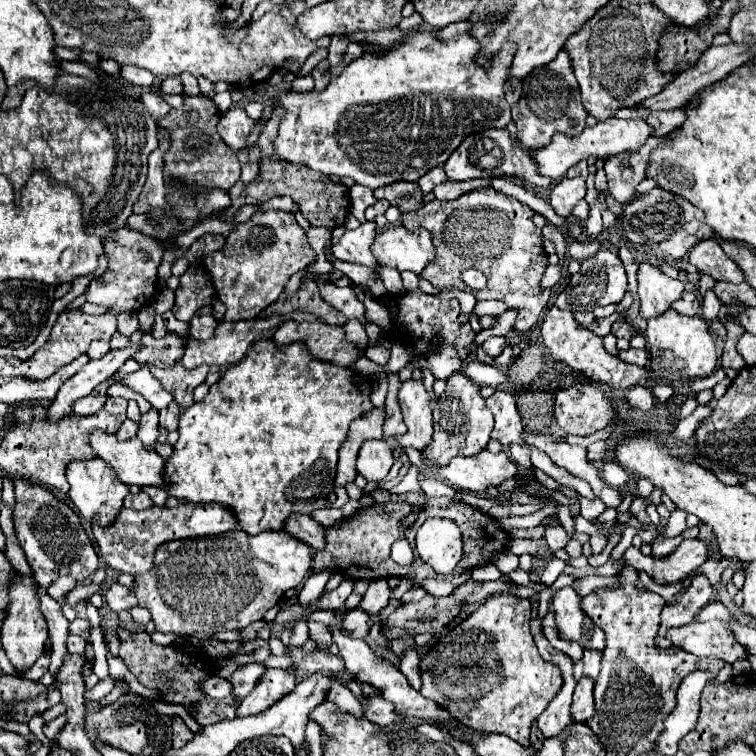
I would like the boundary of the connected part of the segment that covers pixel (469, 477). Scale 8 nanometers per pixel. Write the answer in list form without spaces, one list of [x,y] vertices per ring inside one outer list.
[[[483,450],[479,452],[479,456],[471,456],[471,458],[465,458],[465,456],[457,456],[451,460],[451,464],[447,464],[445,468],[439,468],[439,476],[453,488],[457,490],[467,490],[467,492],[485,492],[489,486],[499,486],[501,482],[513,478],[517,474],[517,464],[509,460],[509,456],[505,452],[489,452],[489,450]]]

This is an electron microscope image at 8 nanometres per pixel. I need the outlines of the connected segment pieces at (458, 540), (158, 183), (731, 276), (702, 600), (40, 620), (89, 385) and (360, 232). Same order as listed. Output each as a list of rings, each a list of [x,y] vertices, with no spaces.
[[[425,520],[417,530],[417,552],[437,574],[451,574],[463,558],[461,528],[455,520]]]
[[[157,128],[157,140],[159,146],[149,156],[149,176],[135,204],[135,212],[149,212],[151,208],[163,208],[163,156],[167,152],[167,144],[171,144],[169,132]]]
[[[709,238],[709,240],[703,240],[703,242],[695,244],[695,248],[689,252],[689,262],[695,264],[701,274],[709,274],[715,280],[743,282],[743,272],[721,250],[721,246],[715,238]]]
[[[693,574],[689,588],[673,604],[663,608],[661,626],[655,644],[659,644],[659,648],[669,648],[671,642],[665,638],[665,632],[693,622],[695,616],[699,614],[699,608],[703,608],[703,604],[707,604],[711,596],[713,596],[713,586],[709,578],[705,574]]]
[[[17,576],[13,582],[13,588],[9,592],[11,604],[7,608],[7,616],[3,620],[3,628],[1,628],[1,644],[3,650],[7,654],[7,658],[11,660],[11,664],[17,668],[17,672],[27,672],[35,660],[43,654],[43,646],[47,642],[47,624],[45,618],[39,610],[39,596],[37,596],[37,584],[29,578],[21,578]]]
[[[139,342],[137,344],[129,344],[127,348],[121,348],[121,350],[109,350],[103,358],[91,360],[81,372],[77,372],[73,378],[69,378],[59,388],[57,398],[49,406],[47,420],[61,420],[63,416],[69,416],[71,414],[71,406],[73,406],[75,400],[87,396],[99,382],[103,382],[109,376],[113,376],[121,368],[121,364],[127,358],[131,358],[137,350],[139,350]]]
[[[363,222],[355,230],[345,230],[341,240],[333,246],[333,252],[335,252],[337,260],[369,266],[373,270],[375,278],[381,280],[379,264],[377,264],[377,260],[375,260],[375,256],[371,252],[371,244],[373,244],[375,236],[377,236],[375,222]]]

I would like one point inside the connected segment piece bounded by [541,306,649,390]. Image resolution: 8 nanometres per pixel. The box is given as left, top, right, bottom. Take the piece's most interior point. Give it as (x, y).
(580, 348)

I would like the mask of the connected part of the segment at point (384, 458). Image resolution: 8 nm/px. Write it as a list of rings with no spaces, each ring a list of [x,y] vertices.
[[[367,440],[357,456],[357,470],[367,482],[379,482],[389,474],[393,464],[391,446],[385,440]]]

